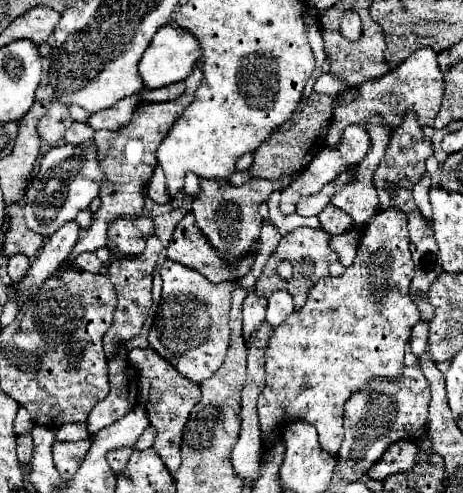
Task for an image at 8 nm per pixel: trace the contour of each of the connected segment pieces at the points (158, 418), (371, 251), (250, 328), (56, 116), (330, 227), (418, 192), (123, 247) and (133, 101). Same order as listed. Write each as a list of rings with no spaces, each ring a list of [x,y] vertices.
[[[130,349],[128,353],[130,363],[136,367],[136,371],[150,379],[150,401],[146,407],[148,419],[150,423],[156,427],[158,435],[154,441],[154,449],[160,455],[160,459],[164,461],[166,469],[170,471],[170,475],[176,475],[178,467],[180,467],[180,441],[182,441],[182,429],[188,421],[188,415],[192,411],[192,407],[200,401],[200,385],[188,381],[186,377],[182,377],[168,361],[164,361],[158,353],[152,353],[152,349]]]
[[[384,209],[384,211],[376,211],[376,215],[368,221],[368,225],[362,227],[362,239],[358,245],[358,253],[356,259],[350,267],[344,269],[342,275],[338,277],[324,277],[320,279],[314,289],[310,289],[308,293],[308,301],[300,311],[294,311],[280,327],[274,329],[268,347],[266,347],[266,387],[262,389],[260,397],[258,397],[258,413],[260,413],[260,431],[262,431],[262,443],[264,443],[264,451],[262,451],[262,459],[266,459],[276,443],[276,439],[282,437],[282,429],[286,423],[290,421],[306,421],[310,425],[314,425],[318,429],[318,437],[320,437],[320,447],[324,451],[328,451],[330,455],[336,455],[342,443],[342,435],[344,435],[344,427],[342,427],[342,417],[344,417],[344,403],[348,401],[348,397],[352,397],[352,393],[358,393],[360,389],[364,389],[364,385],[368,385],[368,381],[372,379],[386,379],[386,381],[396,381],[396,377],[402,375],[404,371],[404,347],[406,341],[410,339],[410,331],[412,327],[420,321],[420,313],[414,305],[414,301],[408,295],[408,287],[410,281],[414,277],[414,263],[412,263],[412,255],[410,255],[410,241],[408,241],[408,229],[406,229],[408,221],[404,217],[404,213],[400,213],[400,209]]]
[[[248,293],[248,297],[244,299],[244,327],[242,327],[246,341],[264,323],[264,309],[266,309],[266,301],[256,297],[254,293]]]
[[[52,101],[48,113],[38,123],[38,135],[50,145],[58,145],[62,141],[62,133],[72,125],[72,117],[68,113],[68,107],[64,107],[58,101]]]
[[[326,205],[318,217],[320,217],[322,229],[328,233],[342,233],[350,227],[350,223],[354,225],[352,217],[348,213],[344,213],[342,209],[336,209],[334,205]]]
[[[426,172],[424,176],[413,188],[413,199],[424,216],[428,221],[432,220],[432,207],[429,200],[429,188],[431,186],[431,175]]]
[[[118,217],[108,227],[108,251],[110,261],[116,261],[124,255],[138,255],[144,251],[144,241],[154,233],[154,221],[150,217],[124,219]]]
[[[130,95],[130,97],[124,97],[122,101],[118,101],[114,107],[110,109],[104,109],[100,113],[94,113],[88,117],[88,125],[92,129],[110,129],[110,131],[120,131],[128,125],[128,121],[132,119],[132,113],[136,109],[136,105],[140,103],[140,97],[138,95]]]

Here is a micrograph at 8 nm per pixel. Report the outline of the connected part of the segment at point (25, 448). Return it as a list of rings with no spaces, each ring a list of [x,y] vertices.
[[[32,431],[18,435],[18,459],[28,463],[32,459],[32,449],[34,449],[34,441],[32,441]]]

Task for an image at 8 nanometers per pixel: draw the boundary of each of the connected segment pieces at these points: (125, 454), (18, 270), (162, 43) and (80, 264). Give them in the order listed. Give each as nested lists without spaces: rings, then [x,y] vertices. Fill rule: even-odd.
[[[124,447],[124,449],[114,449],[114,451],[110,451],[106,455],[108,457],[108,463],[110,463],[110,467],[112,467],[112,471],[114,471],[116,477],[118,477],[120,471],[126,469],[126,461],[128,461],[130,453],[132,453],[132,449],[130,447]]]
[[[14,255],[8,259],[8,275],[12,281],[20,281],[24,277],[24,273],[30,267],[30,259],[24,255]]]
[[[166,25],[166,27],[158,29],[150,47],[142,55],[142,59],[138,63],[138,73],[140,73],[146,89],[160,89],[160,87],[166,87],[170,83],[184,81],[190,75],[192,67],[200,61],[200,57],[202,57],[202,49],[192,33],[178,31],[170,25]]]
[[[82,253],[80,257],[76,257],[74,265],[76,265],[78,269],[90,271],[90,273],[100,273],[100,269],[104,267],[104,263],[102,263],[94,253]]]

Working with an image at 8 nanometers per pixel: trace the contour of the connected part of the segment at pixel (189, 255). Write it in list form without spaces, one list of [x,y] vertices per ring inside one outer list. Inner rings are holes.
[[[186,213],[186,217],[178,223],[174,235],[172,235],[172,241],[166,249],[166,257],[170,261],[176,261],[176,263],[182,263],[184,267],[190,267],[190,269],[196,269],[198,273],[202,273],[208,281],[212,283],[220,283],[220,281],[230,281],[230,279],[240,279],[244,277],[254,261],[256,261],[256,255],[258,255],[258,249],[260,249],[260,241],[256,241],[256,247],[250,249],[248,253],[244,253],[240,259],[234,259],[234,261],[226,261],[218,249],[212,249],[212,245],[208,245],[208,239],[204,237],[204,233],[200,233],[200,229],[196,229],[196,219],[192,217],[192,213]]]

